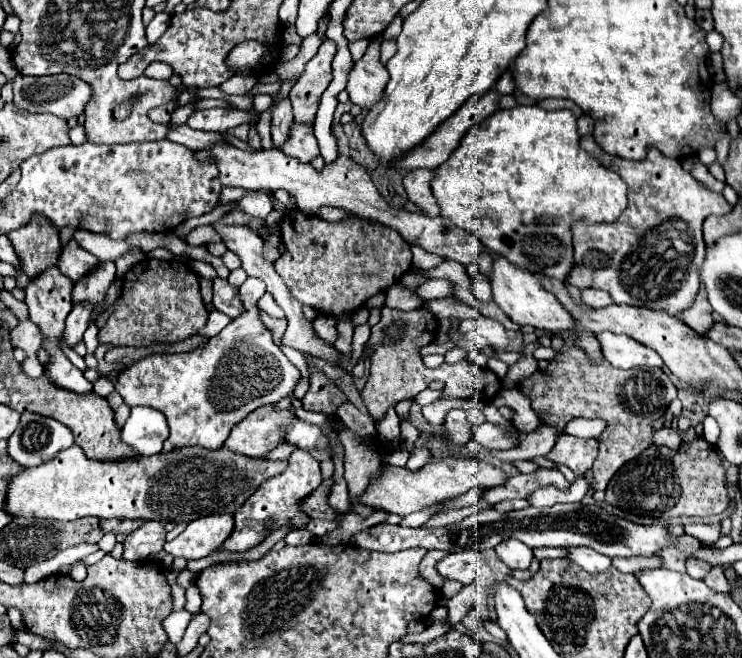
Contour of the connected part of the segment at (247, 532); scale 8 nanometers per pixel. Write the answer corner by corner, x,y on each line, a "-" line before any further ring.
295,451
289,457
287,471
283,471
277,477
267,479
243,503
243,507
239,507
239,511
233,515
235,517
235,531
231,533
231,539
227,539
227,543
223,543
223,547
219,547
219,549
229,551
229,553
247,551
249,547
255,547
261,541
261,535
269,535
273,529
277,529
289,521
293,523
295,529
299,529
301,525
307,523
307,515
303,515
299,511
299,501
303,497
307,497
311,491
315,491
319,487
319,483
323,483
323,479
321,479
317,461
307,451

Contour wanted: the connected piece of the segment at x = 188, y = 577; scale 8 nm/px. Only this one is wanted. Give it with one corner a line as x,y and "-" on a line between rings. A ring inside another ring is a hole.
181,571
179,575
177,575
177,585
179,587
183,587
183,589
187,589
187,587
191,587
193,583
197,583
197,577
199,577
199,573
201,571
197,571
197,573
193,573
193,571

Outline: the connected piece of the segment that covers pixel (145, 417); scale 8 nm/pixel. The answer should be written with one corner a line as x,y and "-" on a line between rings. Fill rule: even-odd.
131,407
131,415
121,429
121,441
133,447
139,455
159,453
167,435
167,419
161,415
161,411
151,407

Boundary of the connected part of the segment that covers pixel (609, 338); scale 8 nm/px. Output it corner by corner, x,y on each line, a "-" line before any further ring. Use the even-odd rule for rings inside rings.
603,331
597,335
597,339
601,343
601,351
605,359
613,367
619,367
619,369
633,369
633,367
643,367
643,365
663,367
661,357
653,349
641,345
639,341
627,335
615,335
611,331

